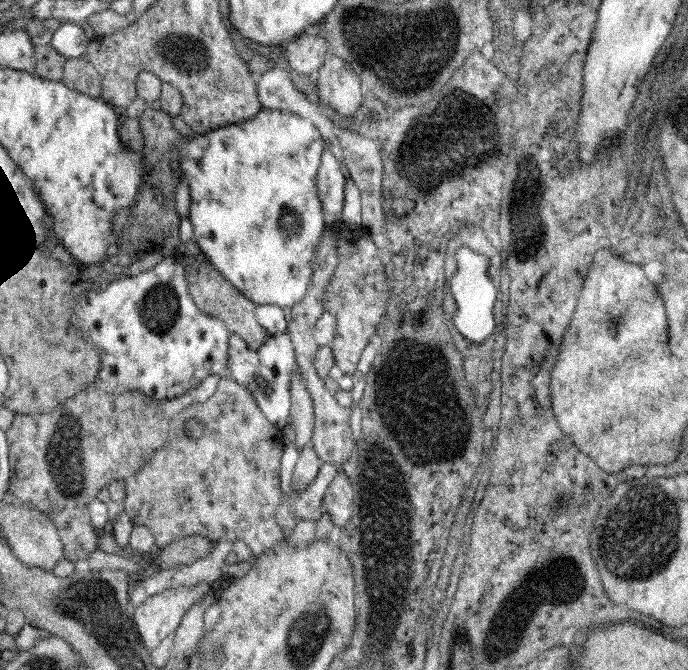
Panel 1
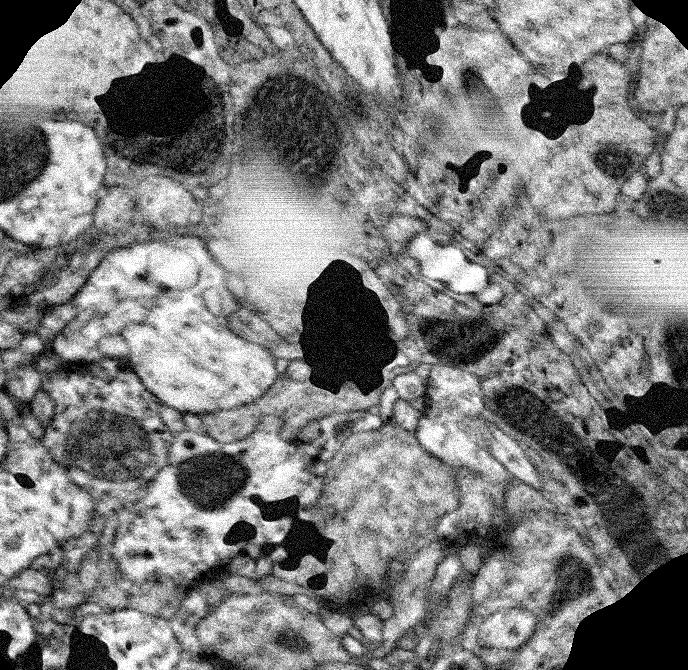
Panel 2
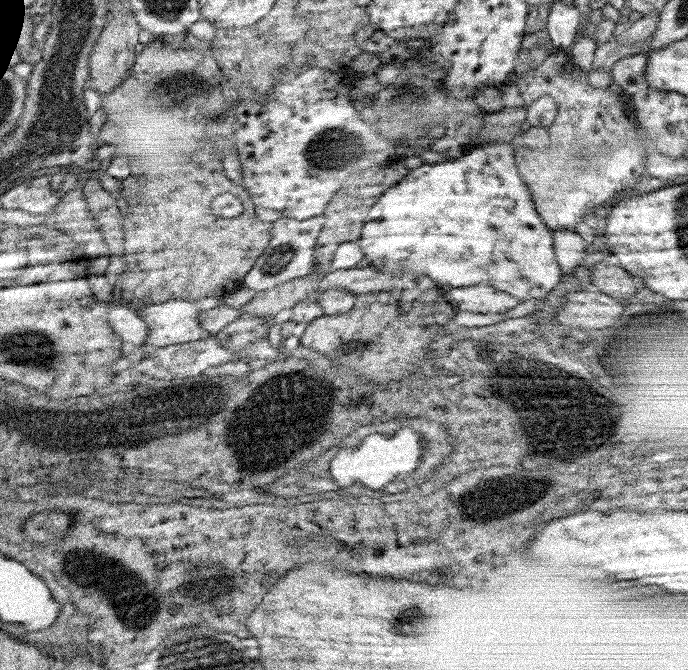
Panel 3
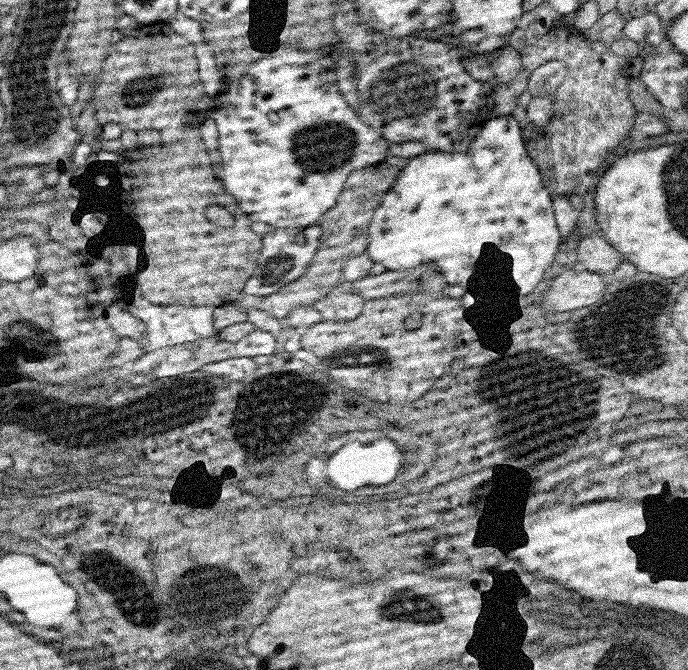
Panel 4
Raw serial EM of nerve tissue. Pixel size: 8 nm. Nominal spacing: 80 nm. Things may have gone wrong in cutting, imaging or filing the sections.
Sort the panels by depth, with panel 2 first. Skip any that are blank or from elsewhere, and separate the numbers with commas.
2, 4, 3, 1

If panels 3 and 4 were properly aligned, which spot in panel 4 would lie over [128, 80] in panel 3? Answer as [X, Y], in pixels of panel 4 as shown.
[106, 72]

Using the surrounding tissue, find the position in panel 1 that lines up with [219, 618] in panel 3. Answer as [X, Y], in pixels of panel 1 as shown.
[599, 502]

